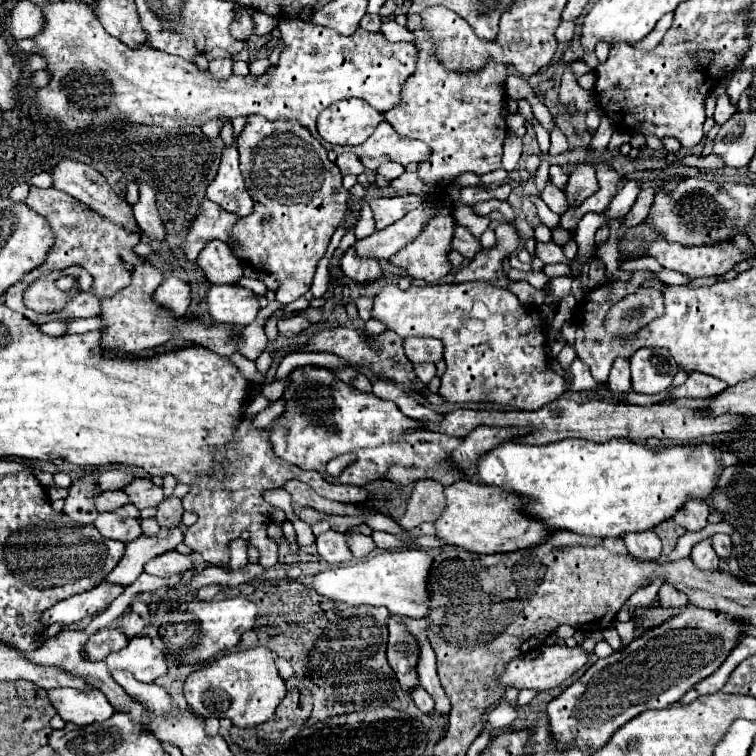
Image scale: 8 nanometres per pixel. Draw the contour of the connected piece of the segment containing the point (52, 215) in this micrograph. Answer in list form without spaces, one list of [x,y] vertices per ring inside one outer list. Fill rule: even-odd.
[[[30,186],[26,206],[48,220],[52,234],[54,234],[54,246],[48,250],[46,260],[40,268],[30,270],[28,274],[24,274],[24,278],[20,282],[16,282],[14,286],[10,286],[6,290],[6,294],[4,294],[6,306],[24,314],[32,322],[48,322],[48,320],[64,320],[64,318],[90,318],[90,316],[100,314],[98,298],[112,296],[114,292],[118,292],[130,284],[130,272],[124,268],[124,262],[120,258],[120,250],[132,250],[140,242],[140,232],[128,232],[122,224],[114,224],[106,216],[94,212],[84,202],[80,202],[60,190],[42,190],[42,188]],[[70,264],[82,264],[92,274],[92,278],[94,278],[92,294],[82,294],[80,298],[74,298],[72,302],[68,302],[66,308],[51,314],[35,313],[22,304],[22,292],[32,280],[36,280],[36,276],[44,276],[44,272],[60,270]]]

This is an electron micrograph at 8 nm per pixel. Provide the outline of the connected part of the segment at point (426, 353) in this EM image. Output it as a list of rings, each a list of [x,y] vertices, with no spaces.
[[[406,338],[404,352],[410,362],[438,362],[442,360],[444,346],[436,338]]]

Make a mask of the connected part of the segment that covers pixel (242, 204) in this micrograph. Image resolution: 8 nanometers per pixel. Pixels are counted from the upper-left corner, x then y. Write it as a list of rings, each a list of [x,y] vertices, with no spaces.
[[[246,117],[231,120],[234,130],[234,142],[222,150],[222,162],[218,174],[206,190],[206,198],[220,204],[224,210],[236,216],[248,216],[252,212],[252,198],[244,186],[240,168],[238,168],[238,146],[236,139],[246,125]]]

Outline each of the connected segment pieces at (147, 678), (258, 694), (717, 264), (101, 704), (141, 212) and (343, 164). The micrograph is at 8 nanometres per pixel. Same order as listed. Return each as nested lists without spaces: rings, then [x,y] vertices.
[[[148,636],[132,638],[126,648],[110,652],[102,662],[110,674],[114,670],[128,670],[140,682],[154,682],[166,674],[166,658]]]
[[[258,646],[224,654],[210,666],[190,674],[184,684],[184,696],[194,714],[204,718],[228,718],[234,726],[256,728],[274,716],[274,710],[286,696],[286,686],[274,664],[274,654]]]
[[[656,238],[648,248],[648,254],[658,258],[658,262],[692,278],[698,276],[722,276],[734,264],[744,260],[744,254],[738,252],[734,244],[714,244],[714,246],[692,246],[686,248],[682,244],[666,242]]]
[[[56,688],[48,690],[48,698],[52,700],[56,712],[64,722],[72,722],[78,726],[104,722],[114,714],[114,708],[98,688],[90,692],[80,692],[74,688]]]
[[[142,178],[138,180],[138,188],[140,188],[140,198],[132,206],[134,218],[140,226],[140,230],[146,232],[150,238],[164,240],[164,226],[162,226],[162,218],[160,218],[158,208],[156,208],[156,192]]]
[[[340,154],[338,156],[338,160],[336,160],[336,164],[338,164],[338,168],[340,168],[340,172],[342,174],[362,174],[364,172],[364,166],[360,164],[360,160],[356,160],[356,156],[344,156],[344,154]]]

